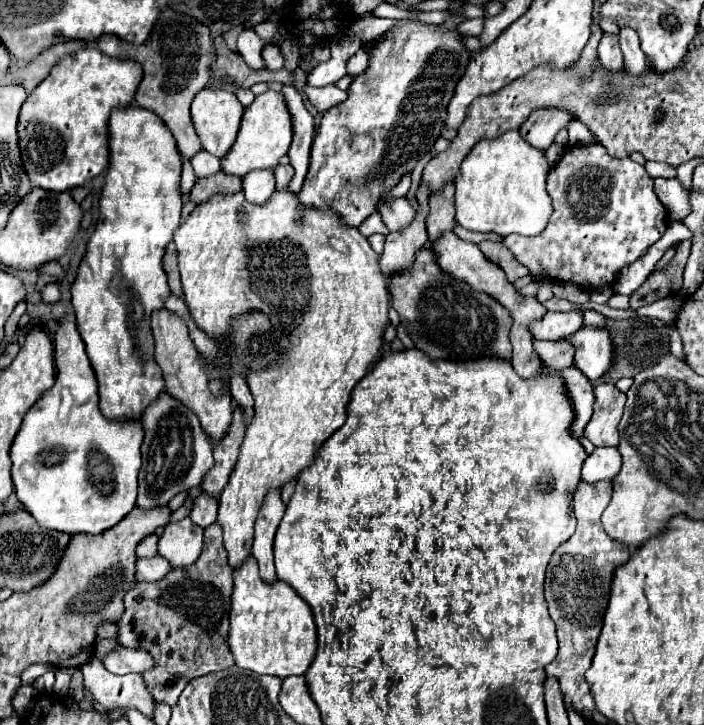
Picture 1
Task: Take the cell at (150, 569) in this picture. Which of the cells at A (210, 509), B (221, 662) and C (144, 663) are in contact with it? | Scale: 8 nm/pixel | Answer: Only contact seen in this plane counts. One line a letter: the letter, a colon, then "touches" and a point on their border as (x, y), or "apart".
A: apart
B: touches (157, 580)
C: apart

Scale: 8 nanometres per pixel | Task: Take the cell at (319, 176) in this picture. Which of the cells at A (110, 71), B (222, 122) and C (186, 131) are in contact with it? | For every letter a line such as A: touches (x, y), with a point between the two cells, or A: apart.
A: apart
B: apart
C: apart

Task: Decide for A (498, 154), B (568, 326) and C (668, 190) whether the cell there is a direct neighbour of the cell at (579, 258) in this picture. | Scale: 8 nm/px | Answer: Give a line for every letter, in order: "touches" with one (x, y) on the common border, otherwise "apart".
A: touches (548, 217)
B: apart
C: touches (659, 200)

